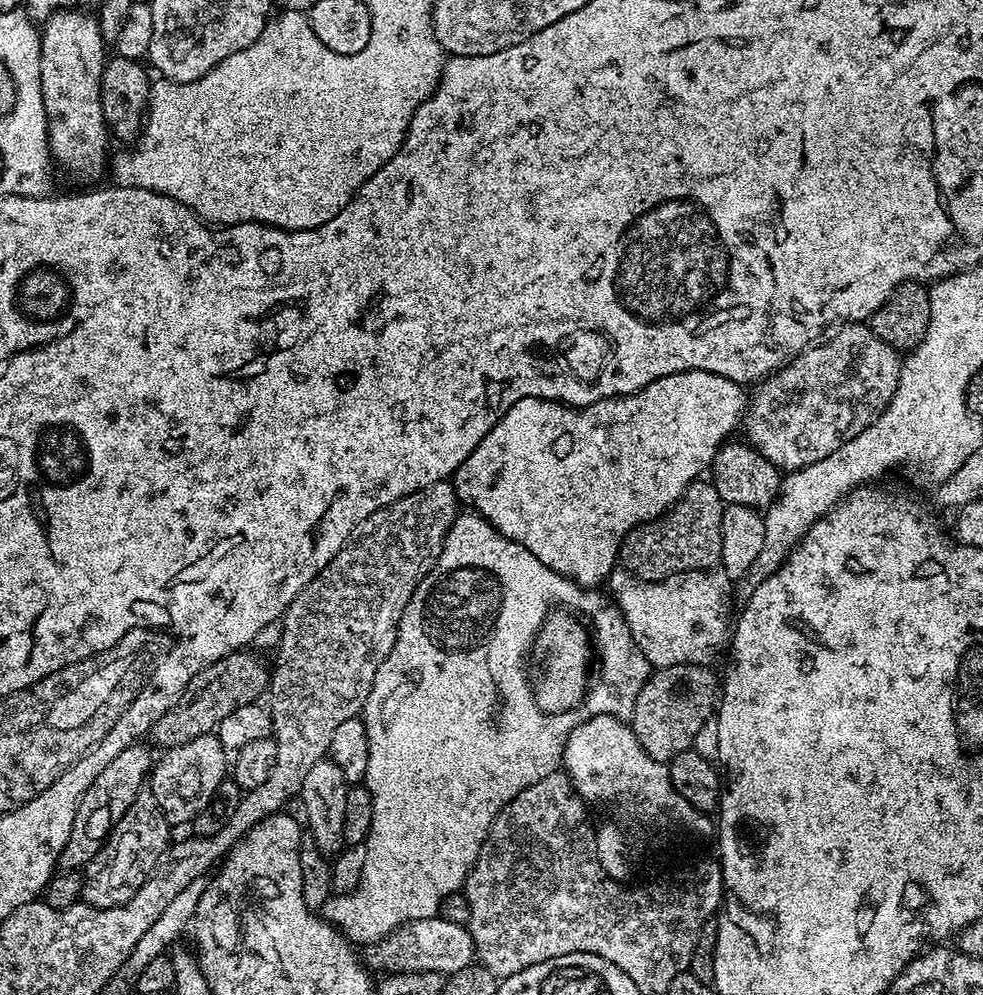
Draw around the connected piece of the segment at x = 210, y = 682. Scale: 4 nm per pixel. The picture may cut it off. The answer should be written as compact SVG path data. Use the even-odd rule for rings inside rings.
M241 650L232 652L223 660L214 662L208 668L203 668L194 679L186 686L184 693L177 698L174 706L170 706L170 710L166 710L166 714L162 714L162 718L158 718L158 722L154 722L150 729L150 737L156 744L161 744L161 749L167 750L174 746L182 746L186 742L194 742L194 738L199 736L207 736L215 733L219 724L226 715L234 711L236 707L243 704L254 704L261 699L259 697L265 695L266 689L270 684L270 668L264 665L258 657L252 653L252 650Z

